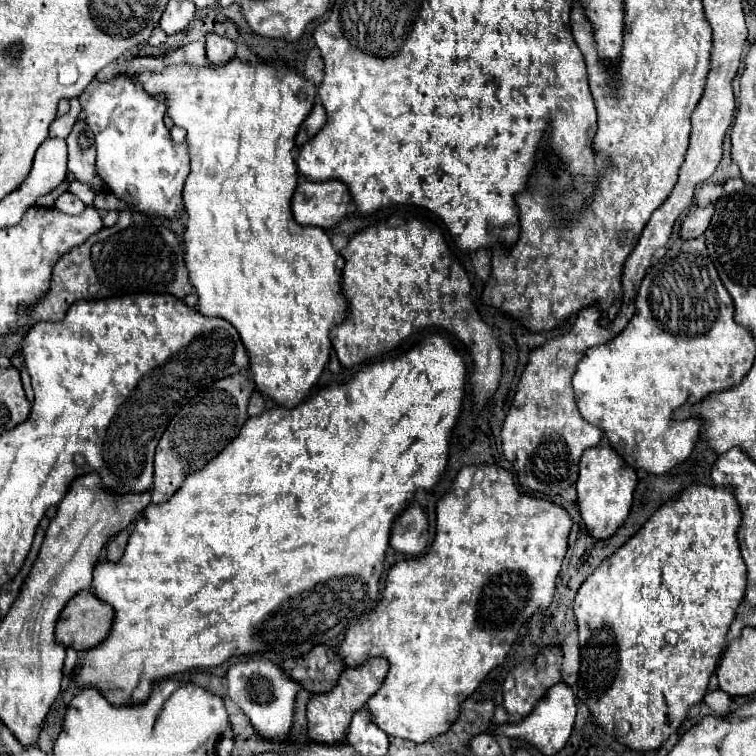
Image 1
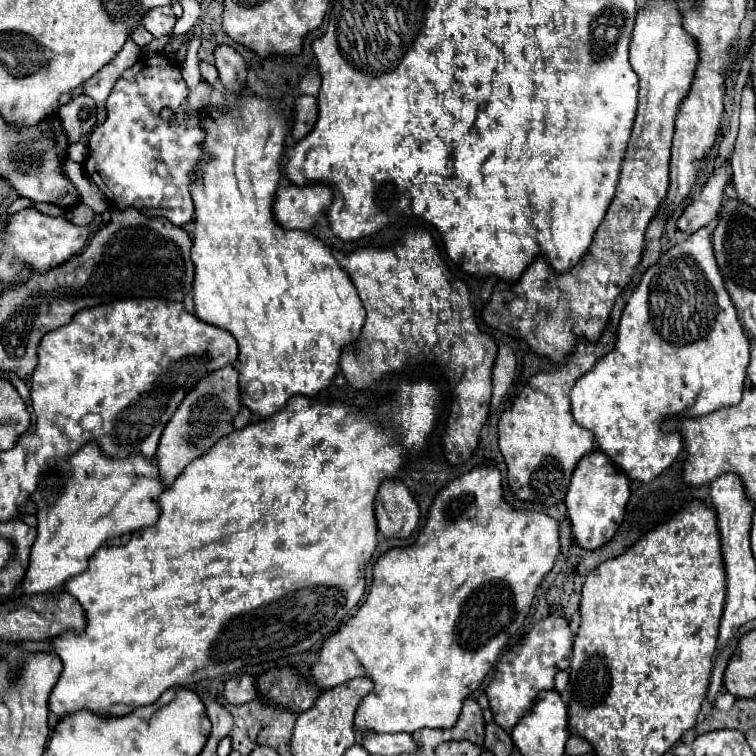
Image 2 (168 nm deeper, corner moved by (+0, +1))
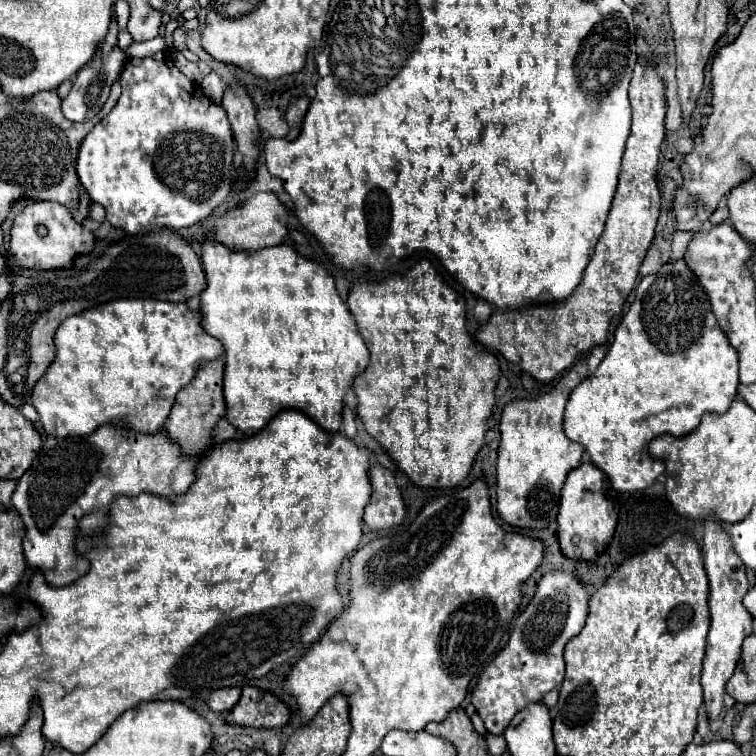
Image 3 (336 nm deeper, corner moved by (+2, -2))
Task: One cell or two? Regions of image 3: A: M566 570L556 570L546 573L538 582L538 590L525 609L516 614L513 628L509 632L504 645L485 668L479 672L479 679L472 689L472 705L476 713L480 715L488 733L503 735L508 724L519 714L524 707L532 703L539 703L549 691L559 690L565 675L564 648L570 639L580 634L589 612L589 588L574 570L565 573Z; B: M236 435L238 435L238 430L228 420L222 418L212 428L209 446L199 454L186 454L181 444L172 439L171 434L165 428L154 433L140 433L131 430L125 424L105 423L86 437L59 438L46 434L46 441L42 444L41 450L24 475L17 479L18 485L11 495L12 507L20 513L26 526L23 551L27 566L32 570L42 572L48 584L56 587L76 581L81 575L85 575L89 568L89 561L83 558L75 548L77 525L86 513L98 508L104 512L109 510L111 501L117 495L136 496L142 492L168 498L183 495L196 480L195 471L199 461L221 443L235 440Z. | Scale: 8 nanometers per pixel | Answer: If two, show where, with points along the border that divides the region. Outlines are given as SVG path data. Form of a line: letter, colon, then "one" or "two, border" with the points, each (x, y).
A: one
B: one

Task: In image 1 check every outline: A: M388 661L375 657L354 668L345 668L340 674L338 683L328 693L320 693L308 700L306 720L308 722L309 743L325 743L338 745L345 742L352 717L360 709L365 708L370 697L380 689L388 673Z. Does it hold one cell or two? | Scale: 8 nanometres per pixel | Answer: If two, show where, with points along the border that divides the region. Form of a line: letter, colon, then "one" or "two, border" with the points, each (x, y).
A: one

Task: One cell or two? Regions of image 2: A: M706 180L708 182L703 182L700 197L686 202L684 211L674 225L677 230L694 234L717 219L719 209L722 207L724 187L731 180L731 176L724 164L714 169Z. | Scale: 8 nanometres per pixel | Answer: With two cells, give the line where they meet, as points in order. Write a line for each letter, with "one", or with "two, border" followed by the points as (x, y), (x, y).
A: one

